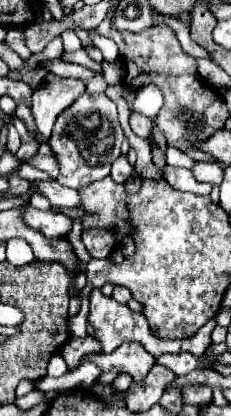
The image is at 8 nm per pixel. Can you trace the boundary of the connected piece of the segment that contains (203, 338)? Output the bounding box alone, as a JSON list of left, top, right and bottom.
[89,289,215,357]

